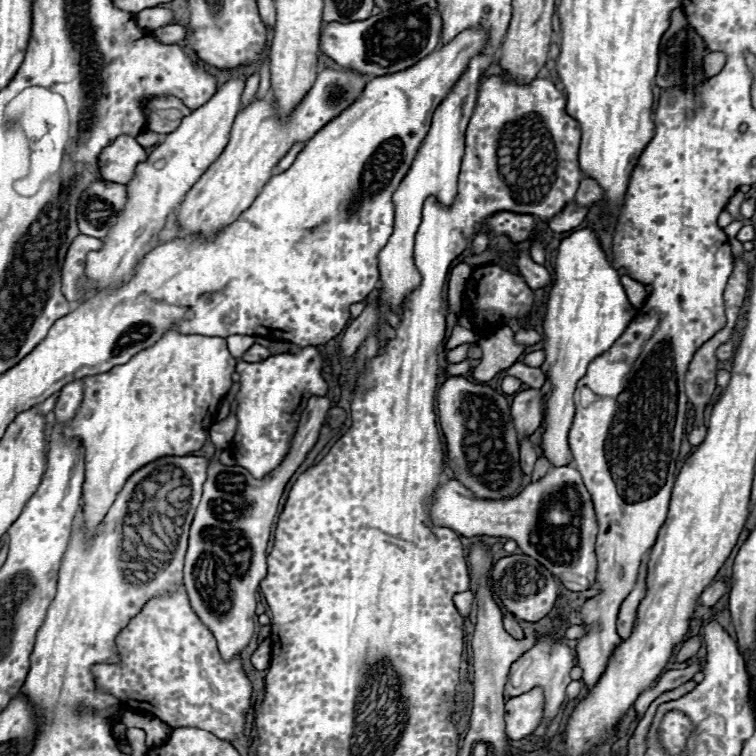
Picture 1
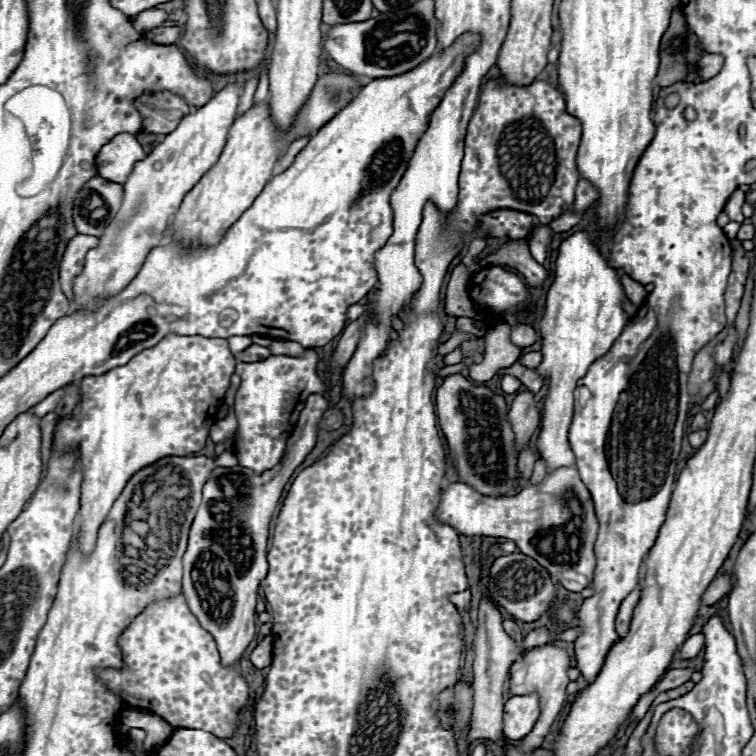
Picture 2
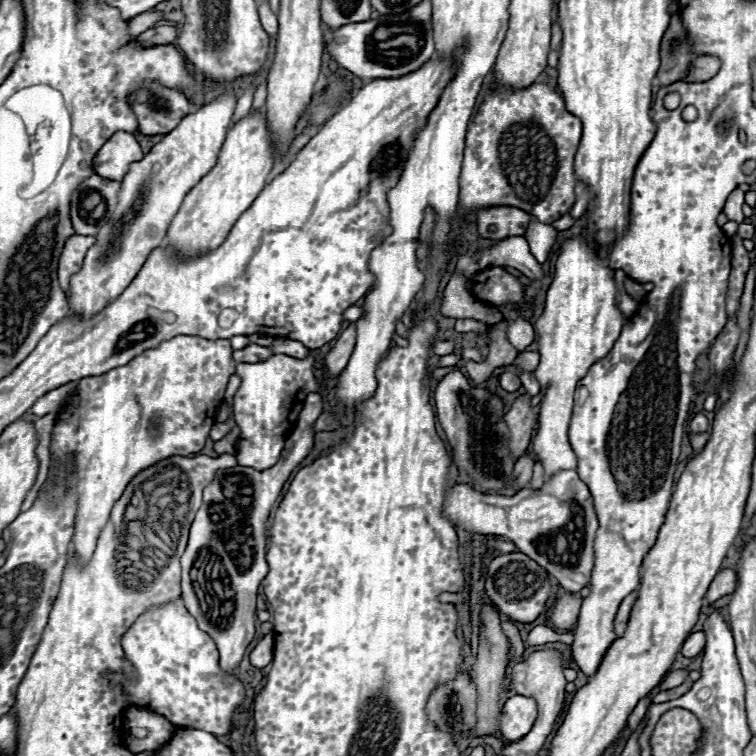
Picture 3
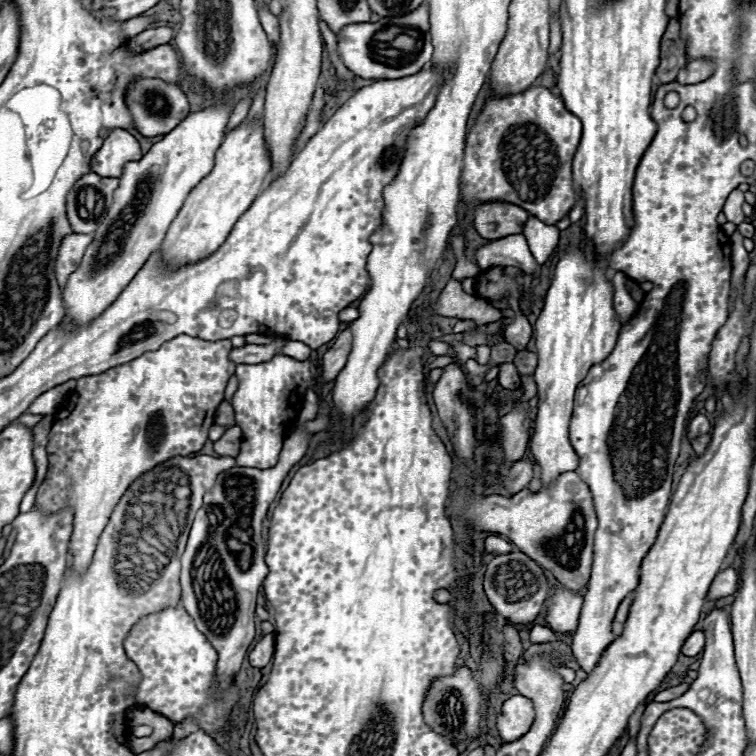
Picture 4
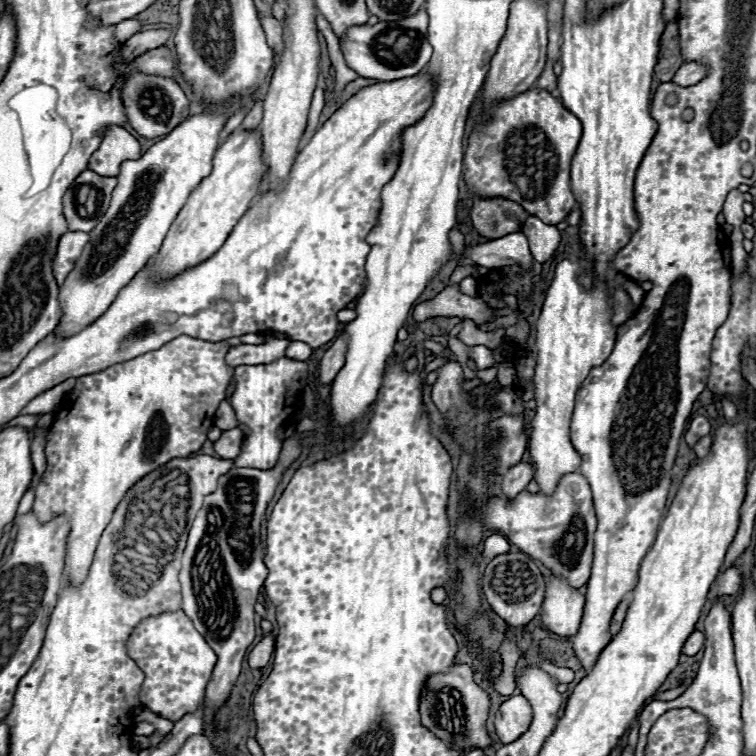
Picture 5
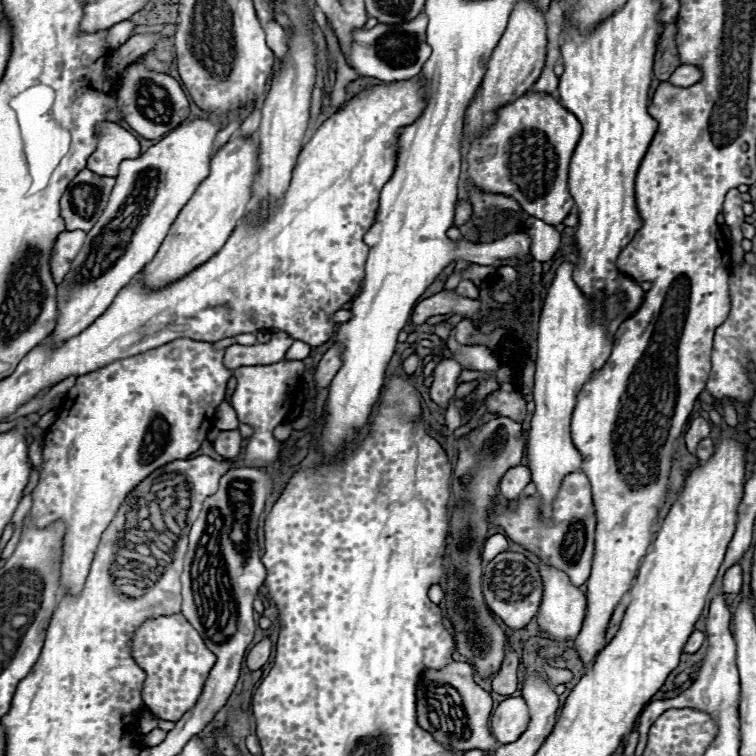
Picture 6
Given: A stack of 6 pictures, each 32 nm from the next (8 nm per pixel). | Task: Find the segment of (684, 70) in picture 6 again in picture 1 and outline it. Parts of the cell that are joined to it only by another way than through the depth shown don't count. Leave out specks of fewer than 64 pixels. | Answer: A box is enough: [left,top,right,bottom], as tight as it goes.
[704,52,726,78]

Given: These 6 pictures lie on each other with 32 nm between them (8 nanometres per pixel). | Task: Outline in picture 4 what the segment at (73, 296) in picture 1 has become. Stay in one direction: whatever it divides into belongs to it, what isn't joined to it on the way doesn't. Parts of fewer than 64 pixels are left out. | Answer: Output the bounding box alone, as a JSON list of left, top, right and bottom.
[54,232,92,286]

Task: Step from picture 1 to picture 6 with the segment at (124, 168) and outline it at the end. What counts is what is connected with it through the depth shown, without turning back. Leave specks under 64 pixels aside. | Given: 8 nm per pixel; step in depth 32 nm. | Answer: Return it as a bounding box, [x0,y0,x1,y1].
[86,122,140,178]

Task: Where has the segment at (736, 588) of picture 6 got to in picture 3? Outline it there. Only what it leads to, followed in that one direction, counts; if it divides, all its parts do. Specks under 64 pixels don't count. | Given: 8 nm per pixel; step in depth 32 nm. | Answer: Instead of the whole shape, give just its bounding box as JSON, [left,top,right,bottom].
[704,570,736,602]

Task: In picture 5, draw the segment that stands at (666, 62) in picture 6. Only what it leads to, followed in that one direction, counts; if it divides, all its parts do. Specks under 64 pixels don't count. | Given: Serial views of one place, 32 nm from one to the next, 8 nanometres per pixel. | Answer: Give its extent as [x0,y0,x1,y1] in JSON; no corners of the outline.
[654,22,682,82]

